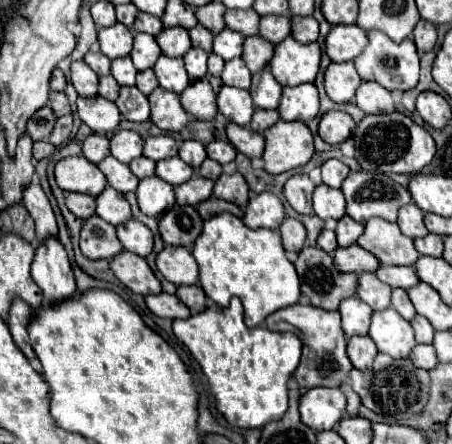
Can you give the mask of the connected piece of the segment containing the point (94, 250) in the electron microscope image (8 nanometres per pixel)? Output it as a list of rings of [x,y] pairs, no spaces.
[[[92,215],[84,221],[80,231],[80,249],[88,259],[106,261],[110,261],[110,257],[116,257],[116,253],[124,251],[120,239],[116,237],[116,229],[98,215]]]

